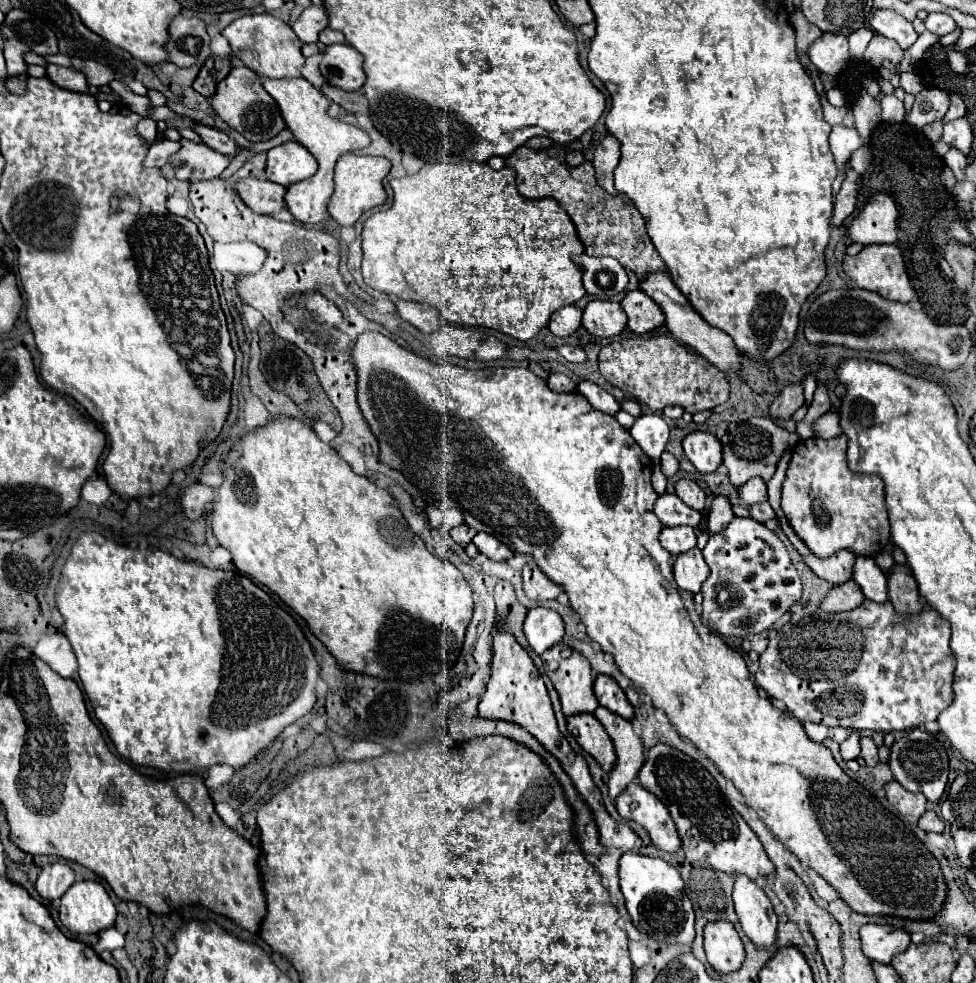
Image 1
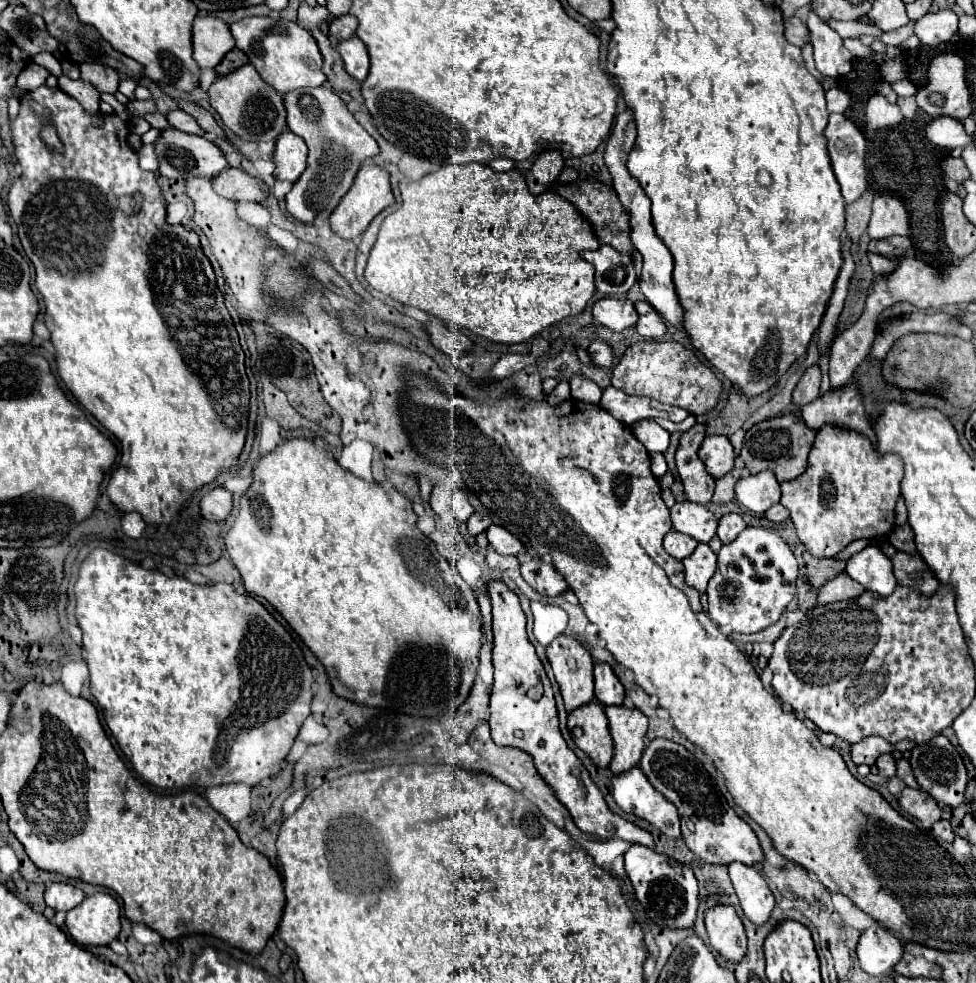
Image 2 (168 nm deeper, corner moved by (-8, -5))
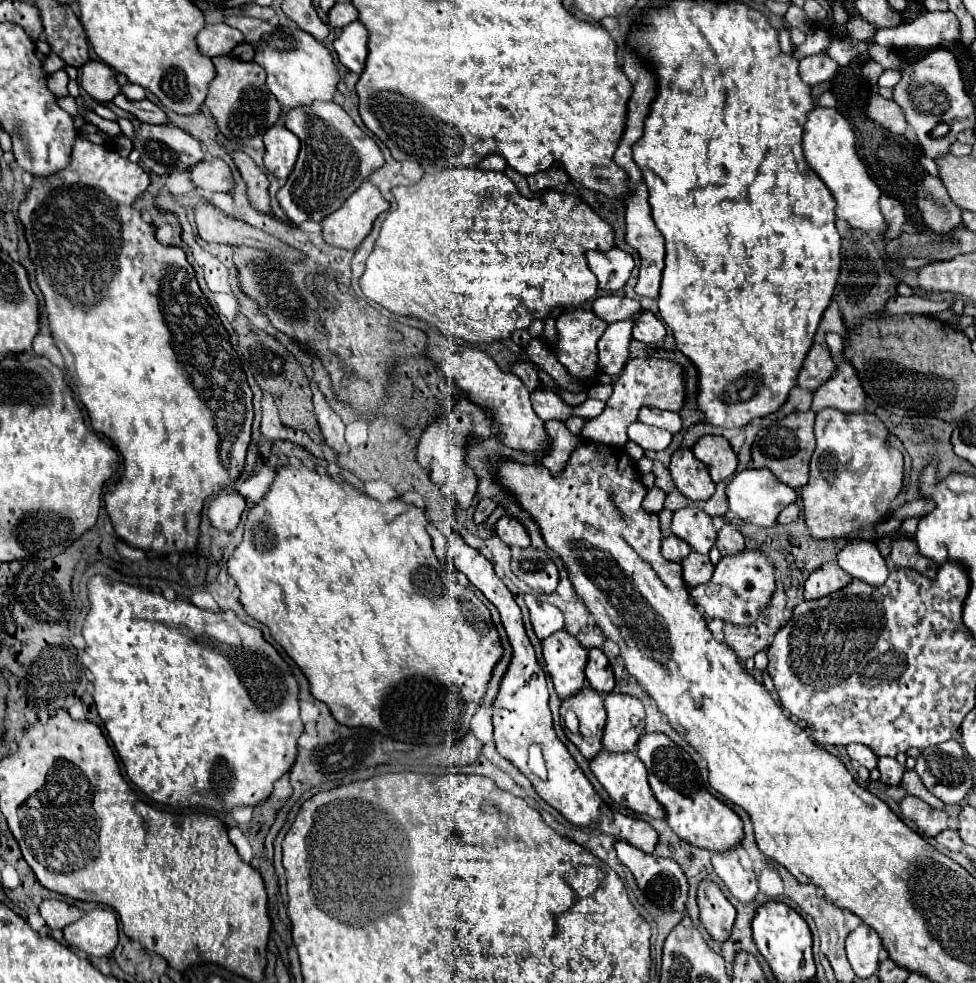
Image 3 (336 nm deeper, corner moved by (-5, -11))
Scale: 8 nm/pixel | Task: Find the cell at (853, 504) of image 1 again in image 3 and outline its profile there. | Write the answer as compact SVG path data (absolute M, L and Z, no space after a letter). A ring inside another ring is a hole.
M831 407L817 413L815 419L817 447L811 457L811 477L801 489L803 517L815 539L837 539L857 533L859 527L871 525L889 509L891 501L903 487L903 455L889 447L889 429L875 413L843 413Z

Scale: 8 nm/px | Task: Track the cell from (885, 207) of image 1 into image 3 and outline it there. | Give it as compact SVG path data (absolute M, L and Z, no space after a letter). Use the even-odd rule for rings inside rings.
M883 195L881 197L881 213L885 215L887 223L889 223L889 231L887 231L887 239L895 239L899 233L901 233L901 225L905 223L905 209L903 205L889 197L889 195Z

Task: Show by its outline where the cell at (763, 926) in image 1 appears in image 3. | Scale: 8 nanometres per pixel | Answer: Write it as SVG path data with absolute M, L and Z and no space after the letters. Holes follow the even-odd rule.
M735 851L713 853L711 863L713 863L715 873L721 877L721 881L733 893L733 897L747 903L757 895L757 875L753 871L743 869Z

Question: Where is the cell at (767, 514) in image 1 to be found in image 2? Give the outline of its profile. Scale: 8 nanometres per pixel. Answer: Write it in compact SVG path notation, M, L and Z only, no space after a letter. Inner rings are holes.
M774 505L774 507L770 507L770 509L764 513L764 517L766 517L768 521L774 521L774 523L786 521L788 515L790 515L790 513L788 513L786 509L782 509L782 505Z

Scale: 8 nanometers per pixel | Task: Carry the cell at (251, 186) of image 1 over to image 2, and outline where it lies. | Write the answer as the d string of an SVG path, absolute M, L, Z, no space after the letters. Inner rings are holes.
M234 167L222 171L218 177L212 179L212 183L214 183L214 191L230 201L262 203L270 195L270 189L264 181Z

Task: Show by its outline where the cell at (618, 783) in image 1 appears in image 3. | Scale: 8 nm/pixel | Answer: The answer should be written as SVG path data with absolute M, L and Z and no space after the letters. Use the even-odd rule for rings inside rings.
M617 691L605 693L603 703L607 709L603 747L611 753L633 751L645 727L643 703L637 697Z

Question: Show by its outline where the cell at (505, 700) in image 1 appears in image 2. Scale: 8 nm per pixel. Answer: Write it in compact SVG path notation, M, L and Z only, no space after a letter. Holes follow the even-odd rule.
M496 581L490 585L490 599L494 607L494 685L490 691L490 733L498 745L510 745L518 749L526 749L534 757L534 765L544 781L554 789L556 797L570 811L576 827L588 835L596 835L598 839L622 839L626 843L638 843L646 847L654 847L652 835L634 823L614 815L600 789L590 779L586 767L574 755L572 749L566 747L566 741L558 727L558 711L554 703L552 689L546 687L538 701L528 697L528 691L540 683L536 669L544 669L532 643L526 635L526 615L518 603L516 593L512 593L504 583Z

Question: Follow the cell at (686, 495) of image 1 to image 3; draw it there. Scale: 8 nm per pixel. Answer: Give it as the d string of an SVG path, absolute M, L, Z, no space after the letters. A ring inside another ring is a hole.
M677 449L671 455L669 471L677 489L691 501L705 501L715 493L707 467L695 459L691 449Z

